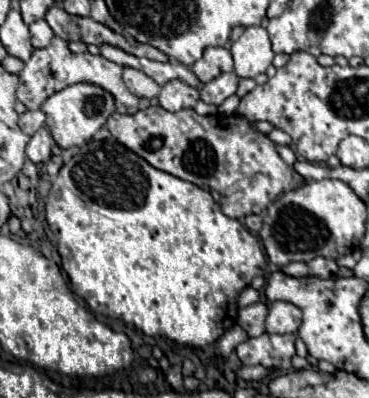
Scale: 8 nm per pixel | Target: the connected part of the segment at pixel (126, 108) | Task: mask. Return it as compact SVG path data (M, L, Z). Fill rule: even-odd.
M55 36L47 48L35 50L31 60L21 70L21 74L19 74L21 86L17 88L17 100L23 102L29 110L39 110L41 104L53 92L59 92L59 90L73 86L73 84L79 84L79 82L89 82L89 84L101 86L103 90L113 94L115 106L121 114L135 114L139 110L139 98L127 90L127 86L123 84L121 72L123 72L123 66L119 66L119 64L115 64L115 62L103 58L103 56L93 56L89 52L73 54L67 46L67 40Z

